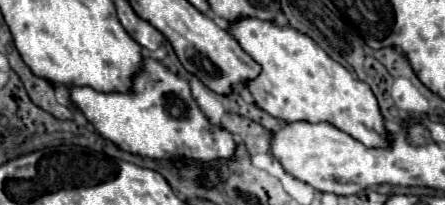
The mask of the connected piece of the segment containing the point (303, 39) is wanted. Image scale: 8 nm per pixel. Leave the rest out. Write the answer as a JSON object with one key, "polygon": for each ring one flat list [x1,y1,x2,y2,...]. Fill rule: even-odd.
{"polygon":[[253,17,229,23,229,33,241,49,261,65,259,77,245,83,259,109,287,123,325,121,367,147,387,147,383,117,369,85,353,79,351,73,333,61,311,37,291,25,279,25,275,21,261,21]]}

